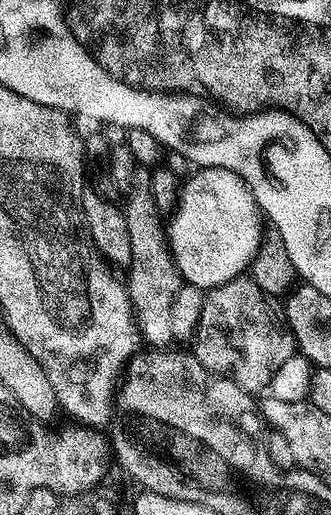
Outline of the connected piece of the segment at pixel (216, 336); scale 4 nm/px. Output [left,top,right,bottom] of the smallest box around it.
[190,274,298,394]

